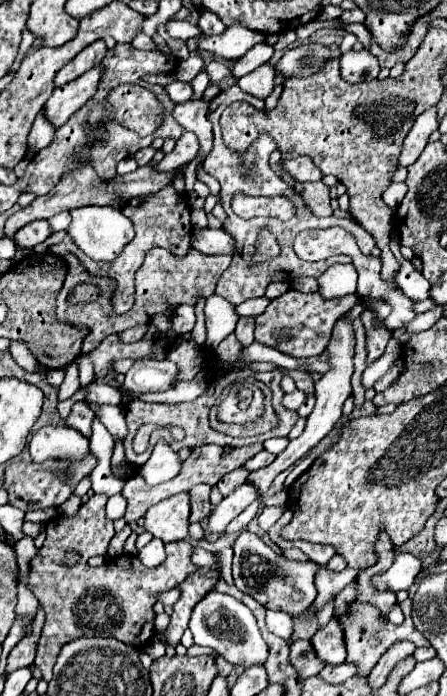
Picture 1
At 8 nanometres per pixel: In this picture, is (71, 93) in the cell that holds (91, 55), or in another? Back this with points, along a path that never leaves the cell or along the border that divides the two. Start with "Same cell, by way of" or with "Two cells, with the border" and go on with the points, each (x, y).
Two cells, with the border (55, 87), (62, 87), (68, 84), (68, 82), (73, 82), (82, 74), (88, 72), (88, 70), (94, 69), (94, 66), (102, 63)

